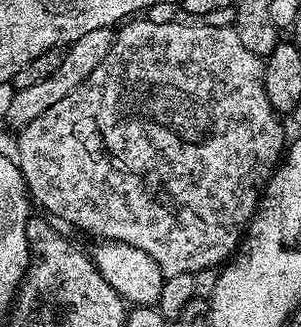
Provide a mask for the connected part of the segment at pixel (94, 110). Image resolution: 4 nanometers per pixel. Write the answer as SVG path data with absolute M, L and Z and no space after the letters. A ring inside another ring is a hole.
M146 19L128 20L116 32L109 55L105 55L105 59L93 67L91 74L73 91L69 91L65 99L53 103L45 115L37 115L33 123L23 126L17 133L17 164L32 202L38 208L40 205L44 214L52 218L60 217L65 224L76 225L81 232L99 237L95 239L120 241L135 247L137 251L145 251L145 255L152 257L157 267L161 267L163 274L168 277L182 273L195 274L203 268L222 266L238 250L247 224L251 222L251 216L259 205L260 196L285 153L280 114L269 103L269 95L265 95L264 58L247 50L235 28L230 25L209 27L202 23L189 24L186 20L162 24L151 23Z

